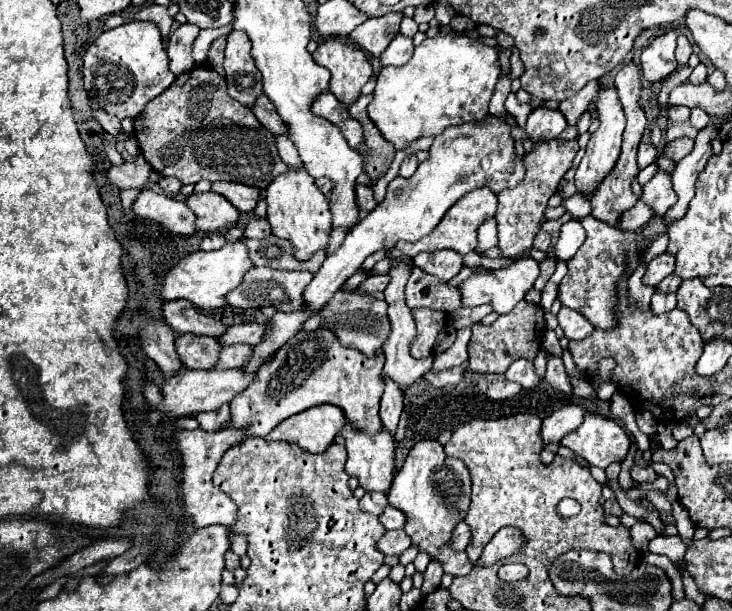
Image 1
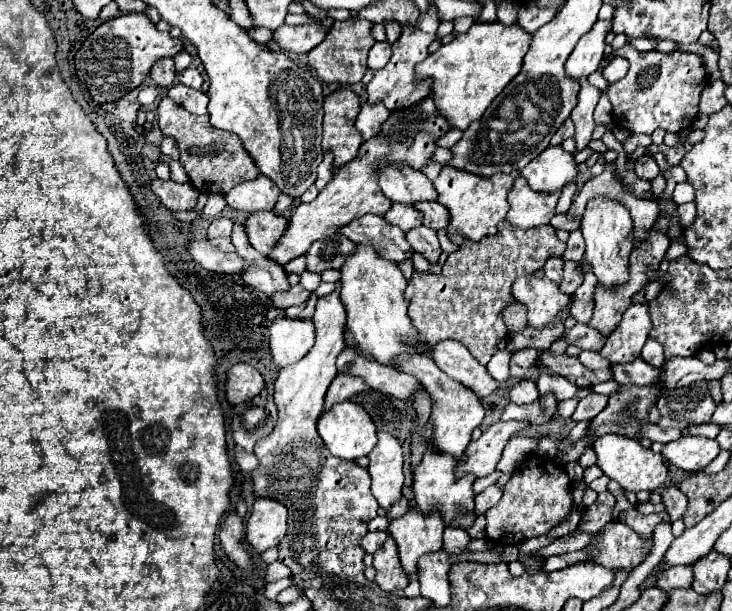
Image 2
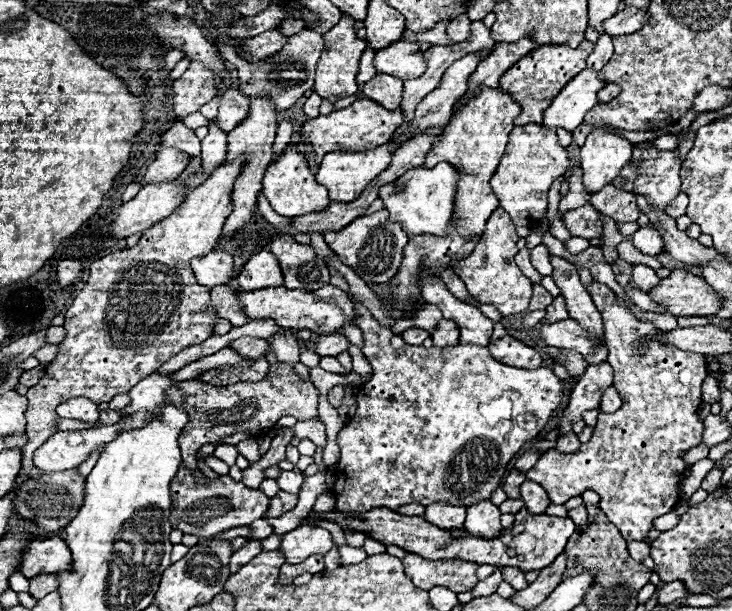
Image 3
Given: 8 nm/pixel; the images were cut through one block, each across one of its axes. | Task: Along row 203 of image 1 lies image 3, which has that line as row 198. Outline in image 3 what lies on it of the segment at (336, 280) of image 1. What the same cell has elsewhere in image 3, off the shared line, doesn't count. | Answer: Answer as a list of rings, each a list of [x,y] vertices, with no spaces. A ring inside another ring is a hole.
[[[438,162],[434,168],[410,168],[392,184],[380,188],[380,198],[384,200],[384,208],[390,212],[392,222],[400,222],[408,236],[418,234],[436,234],[446,236],[446,228],[452,224],[454,216],[454,200],[460,180],[460,170],[450,162]]]

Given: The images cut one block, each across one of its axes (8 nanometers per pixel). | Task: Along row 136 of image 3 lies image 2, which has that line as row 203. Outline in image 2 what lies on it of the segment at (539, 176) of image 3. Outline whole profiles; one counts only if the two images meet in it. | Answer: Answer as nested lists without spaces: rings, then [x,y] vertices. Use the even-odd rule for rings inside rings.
[[[516,176],[510,192],[508,204],[510,210],[506,220],[518,228],[536,228],[548,224],[554,216],[560,192],[534,192],[524,176]]]

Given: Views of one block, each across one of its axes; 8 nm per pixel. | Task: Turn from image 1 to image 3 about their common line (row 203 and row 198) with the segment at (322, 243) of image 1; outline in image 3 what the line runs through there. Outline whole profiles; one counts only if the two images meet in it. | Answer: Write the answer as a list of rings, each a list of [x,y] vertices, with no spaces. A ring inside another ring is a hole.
[[[288,144],[286,150],[282,152],[282,156],[268,166],[266,176],[264,176],[262,194],[268,198],[270,206],[272,206],[280,216],[288,216],[288,218],[304,216],[304,214],[308,214],[308,212],[320,212],[320,210],[324,210],[324,208],[330,204],[330,200],[328,200],[328,190],[326,190],[324,186],[316,184],[314,174],[312,174],[312,172],[308,170],[308,166],[306,166],[304,152],[300,152],[296,144]]]

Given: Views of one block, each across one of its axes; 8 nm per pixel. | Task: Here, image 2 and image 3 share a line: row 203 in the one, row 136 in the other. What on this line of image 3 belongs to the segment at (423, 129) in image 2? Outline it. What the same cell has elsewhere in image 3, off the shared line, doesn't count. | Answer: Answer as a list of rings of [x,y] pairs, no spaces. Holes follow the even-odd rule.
[[[362,98],[356,100],[354,104],[350,104],[348,108],[330,112],[328,116],[318,116],[312,118],[304,124],[304,132],[308,134],[314,150],[316,150],[316,160],[320,162],[324,158],[326,152],[334,152],[334,150],[364,150],[364,148],[376,148],[380,144],[386,144],[394,130],[404,122],[404,112],[402,108],[396,110],[386,110],[384,106],[380,106],[374,100]]]

